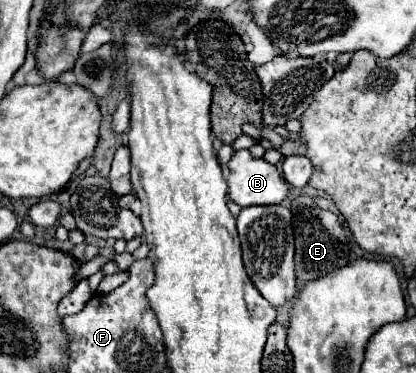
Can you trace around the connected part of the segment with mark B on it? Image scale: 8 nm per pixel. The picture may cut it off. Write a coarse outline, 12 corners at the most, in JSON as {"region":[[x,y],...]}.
{"region":[[238,150],[228,196],[238,206],[282,204],[290,186],[276,166]]}

